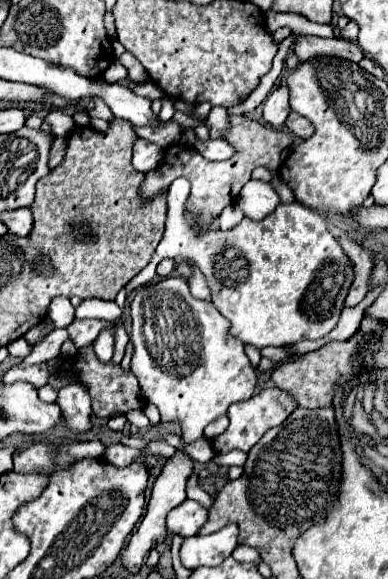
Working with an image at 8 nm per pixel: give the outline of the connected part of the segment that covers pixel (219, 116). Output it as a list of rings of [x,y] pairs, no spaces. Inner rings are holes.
[[[215,106],[211,109],[205,121],[205,124],[210,129],[211,139],[221,138],[228,131],[230,127],[228,116],[227,110],[224,107]]]

